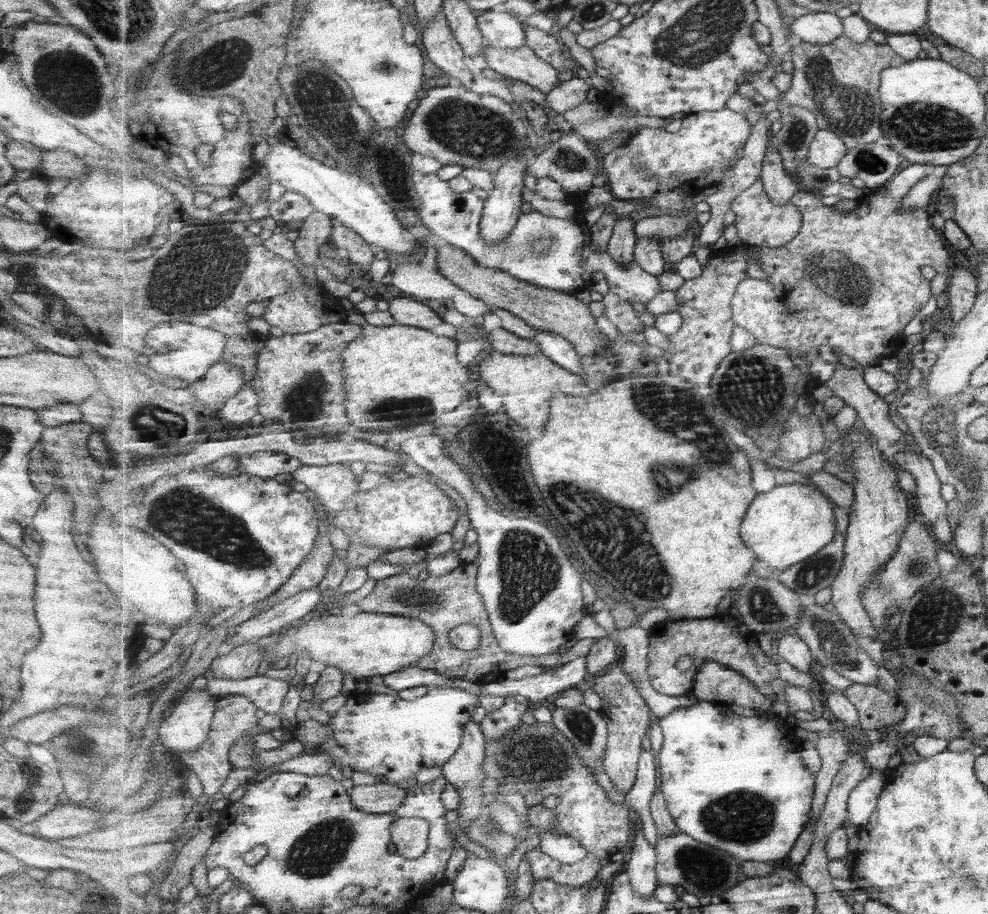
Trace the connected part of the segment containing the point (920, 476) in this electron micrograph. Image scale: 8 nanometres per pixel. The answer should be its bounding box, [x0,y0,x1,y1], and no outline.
[894,448,949,526]

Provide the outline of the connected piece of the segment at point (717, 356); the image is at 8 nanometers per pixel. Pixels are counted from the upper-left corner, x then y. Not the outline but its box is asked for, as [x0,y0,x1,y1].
[667,245,759,384]

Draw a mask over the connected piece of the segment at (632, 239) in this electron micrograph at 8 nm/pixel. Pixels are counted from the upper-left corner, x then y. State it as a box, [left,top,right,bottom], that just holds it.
[607,217,638,267]

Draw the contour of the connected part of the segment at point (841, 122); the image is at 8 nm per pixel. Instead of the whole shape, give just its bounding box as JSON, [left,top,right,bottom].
[782,35,908,149]

